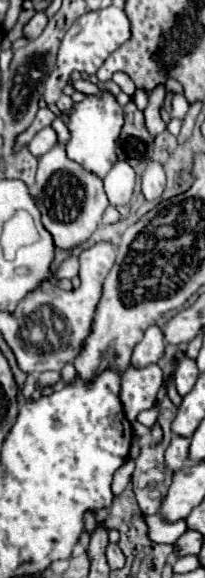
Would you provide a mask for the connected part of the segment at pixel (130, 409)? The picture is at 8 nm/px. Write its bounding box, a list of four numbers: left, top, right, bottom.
[120,365,164,421]

